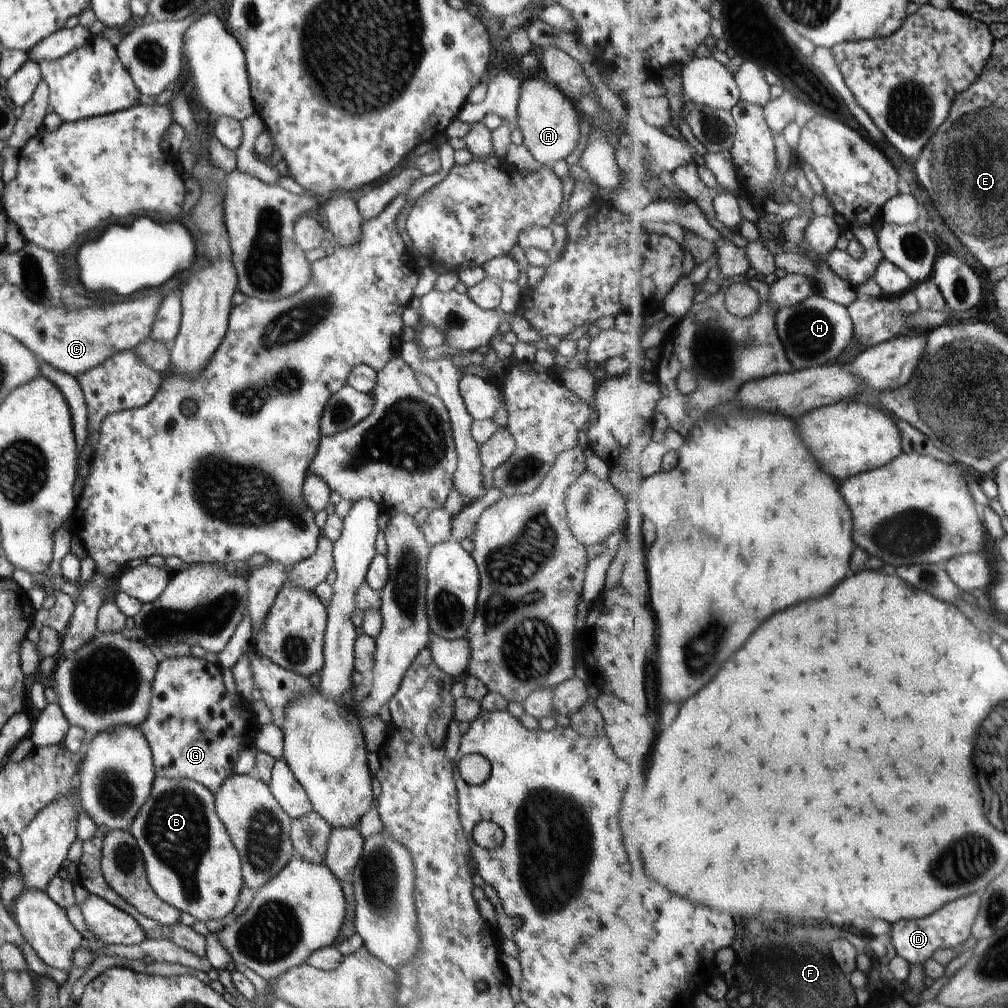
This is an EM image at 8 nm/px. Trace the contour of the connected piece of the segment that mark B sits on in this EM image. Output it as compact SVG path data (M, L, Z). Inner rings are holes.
M158 775L146 802L130 825L130 834L137 840L143 859L147 881L152 890L180 912L192 914L196 920L227 919L238 902L243 884L241 858L227 828L215 811L215 796L209 788L191 778L166 778Z

